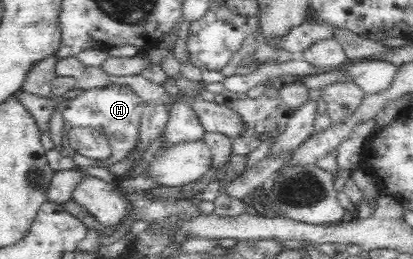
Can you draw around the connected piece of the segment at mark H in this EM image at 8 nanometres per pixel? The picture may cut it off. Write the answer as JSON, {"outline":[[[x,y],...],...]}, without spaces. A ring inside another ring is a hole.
{"outline":[[[111,84],[103,88],[92,88],[77,96],[77,98],[59,102],[57,109],[61,112],[64,120],[61,148],[67,151],[69,158],[73,159],[75,165],[83,169],[86,166],[107,168],[114,163],[120,162],[120,160],[130,158],[131,150],[135,150],[135,142],[139,142],[138,128],[145,105],[146,102],[135,94],[129,86],[119,84]],[[77,126],[88,126],[104,134],[107,137],[109,147],[111,147],[111,156],[102,161],[86,158],[78,154],[69,143],[69,132],[71,132],[71,128],[77,128]]]}

